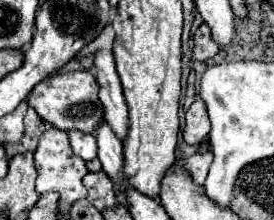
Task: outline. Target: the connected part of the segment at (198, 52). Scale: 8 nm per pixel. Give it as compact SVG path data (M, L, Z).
M201 24L193 36L193 60L199 60L199 62L205 62L209 58L213 58L215 54L219 52L217 44L213 42L211 38L211 30L209 26Z

